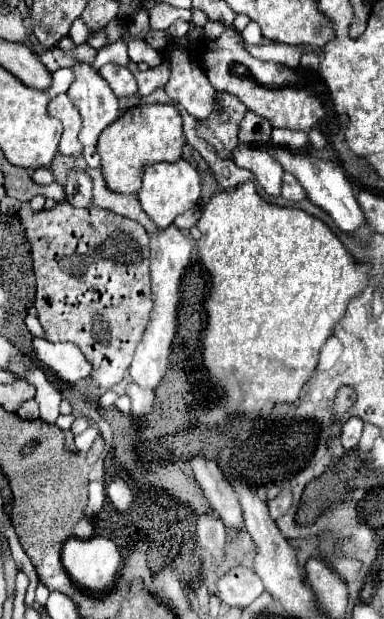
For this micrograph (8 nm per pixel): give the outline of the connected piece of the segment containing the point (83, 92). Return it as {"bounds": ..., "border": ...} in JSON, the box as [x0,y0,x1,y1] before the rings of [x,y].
{"bounds":[68,63,122,169],"border":[[[78,63],[72,67],[74,71],[74,83],[70,85],[68,89],[68,97],[70,101],[74,101],[74,107],[78,109],[80,117],[82,117],[82,129],[78,133],[78,141],[82,143],[84,151],[82,151],[82,157],[86,159],[88,167],[90,169],[100,169],[100,157],[96,153],[96,141],[98,141],[98,135],[102,133],[102,129],[106,125],[110,125],[122,111],[118,107],[118,97],[114,97],[114,93],[108,89],[106,81],[102,81],[102,75],[90,65],[90,63]]]}

